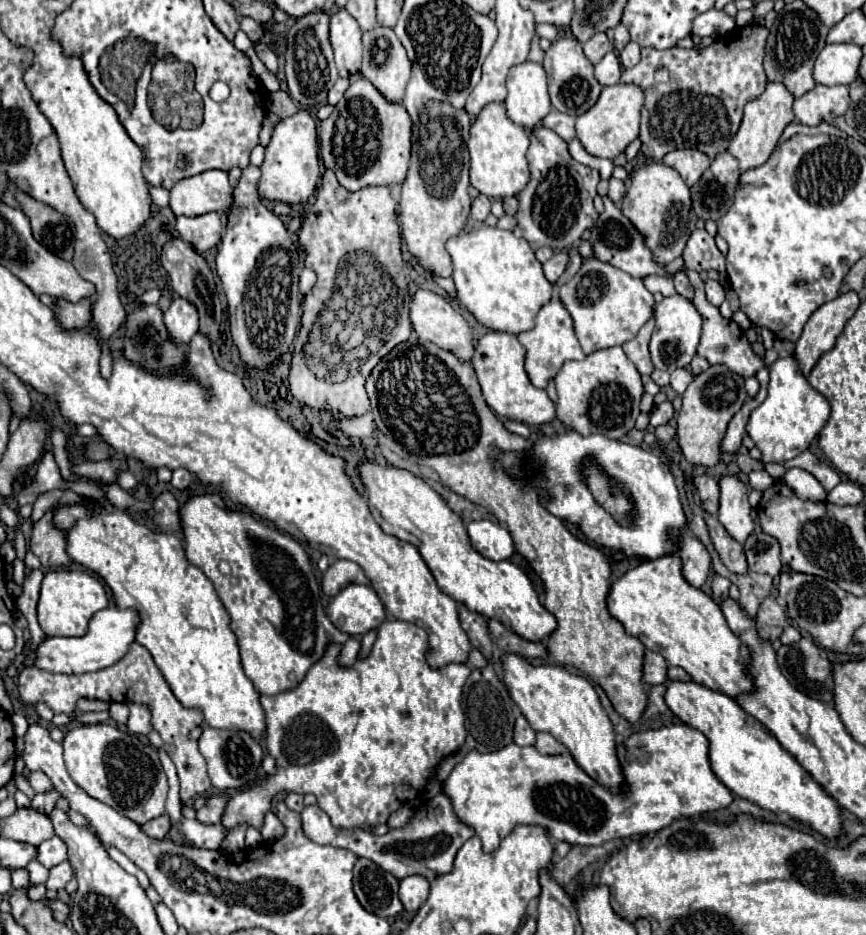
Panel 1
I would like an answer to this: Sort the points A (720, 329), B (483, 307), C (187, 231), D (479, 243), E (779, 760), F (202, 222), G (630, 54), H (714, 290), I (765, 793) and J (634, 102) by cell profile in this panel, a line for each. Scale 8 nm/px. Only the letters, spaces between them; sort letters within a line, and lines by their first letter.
A
B D
C F
E I
G
H
J

